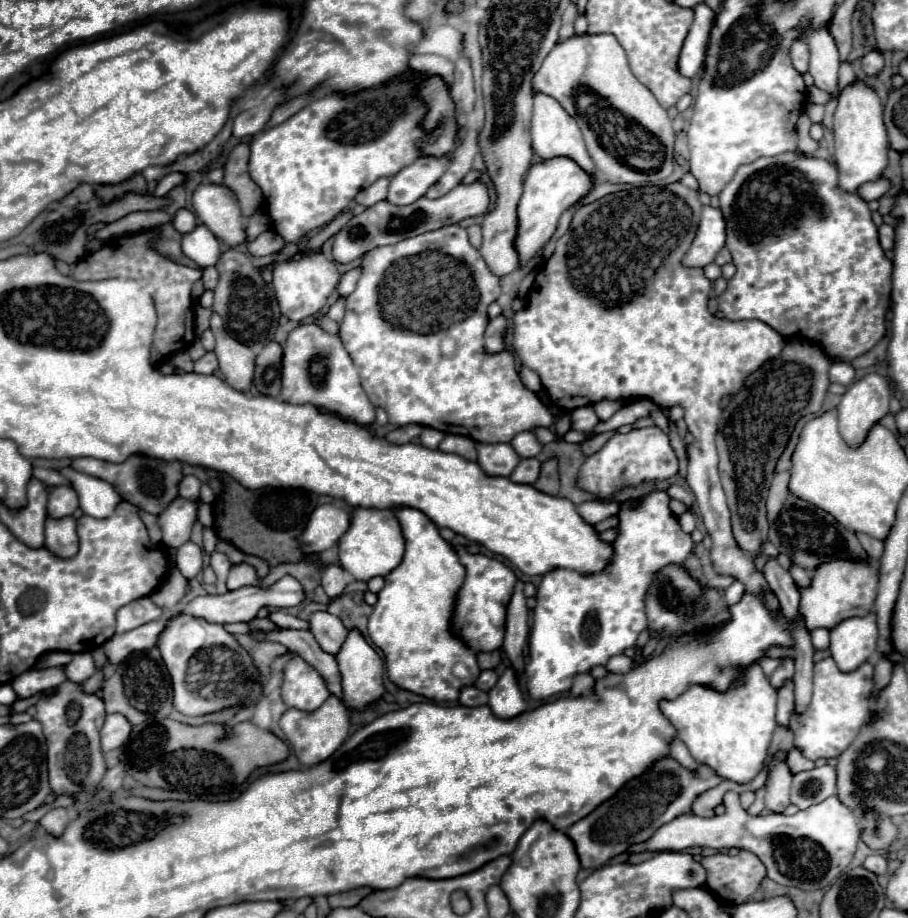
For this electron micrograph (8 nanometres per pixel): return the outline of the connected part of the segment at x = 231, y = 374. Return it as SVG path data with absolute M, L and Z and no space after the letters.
M218 314L212 316L210 330L216 338L214 354L218 356L220 370L224 374L226 382L234 390L248 392L250 386L252 386L252 378L254 378L254 358L256 358L256 354L248 346L240 344L230 334L226 334L224 322Z

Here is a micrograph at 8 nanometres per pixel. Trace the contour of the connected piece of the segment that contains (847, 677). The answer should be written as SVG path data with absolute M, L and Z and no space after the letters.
M824 658L814 664L814 690L812 700L804 712L792 712L788 728L794 734L794 748L806 758L836 758L856 738L864 720L870 714L874 690L874 664L864 662L850 674L838 670L832 658Z

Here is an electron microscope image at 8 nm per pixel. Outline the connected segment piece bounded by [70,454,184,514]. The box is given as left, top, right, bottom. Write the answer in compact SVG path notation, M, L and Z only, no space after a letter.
M134 454L126 462L120 462L120 464L102 462L98 458L72 458L70 466L82 474L110 482L126 502L130 502L150 514L160 514L178 496L178 484L182 480L182 466L184 464Z

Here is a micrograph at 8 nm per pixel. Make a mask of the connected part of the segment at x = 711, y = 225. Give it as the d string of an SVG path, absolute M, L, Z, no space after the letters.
M714 206L702 208L702 220L698 226L698 234L684 256L682 264L690 268L702 268L710 262L714 262L716 254L726 244L726 220L722 218L722 210Z

